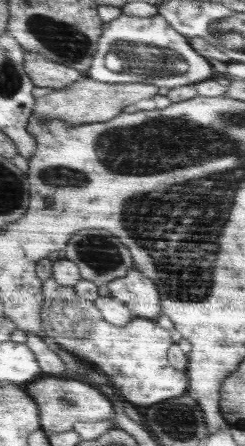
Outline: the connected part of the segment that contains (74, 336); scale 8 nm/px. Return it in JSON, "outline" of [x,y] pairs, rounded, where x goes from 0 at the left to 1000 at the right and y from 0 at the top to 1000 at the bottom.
{"outline":[[[220,623],[180,632],[176,659],[184,675],[167,706],[188,756],[441,841],[473,881],[490,881],[522,904],[555,913],[629,910],[763,879],[763,836],[710,827],[678,800],[678,787],[702,774],[694,747],[645,733],[637,720],[547,709],[510,731],[453,726],[388,677],[335,668],[298,641],[241,637]]]}

